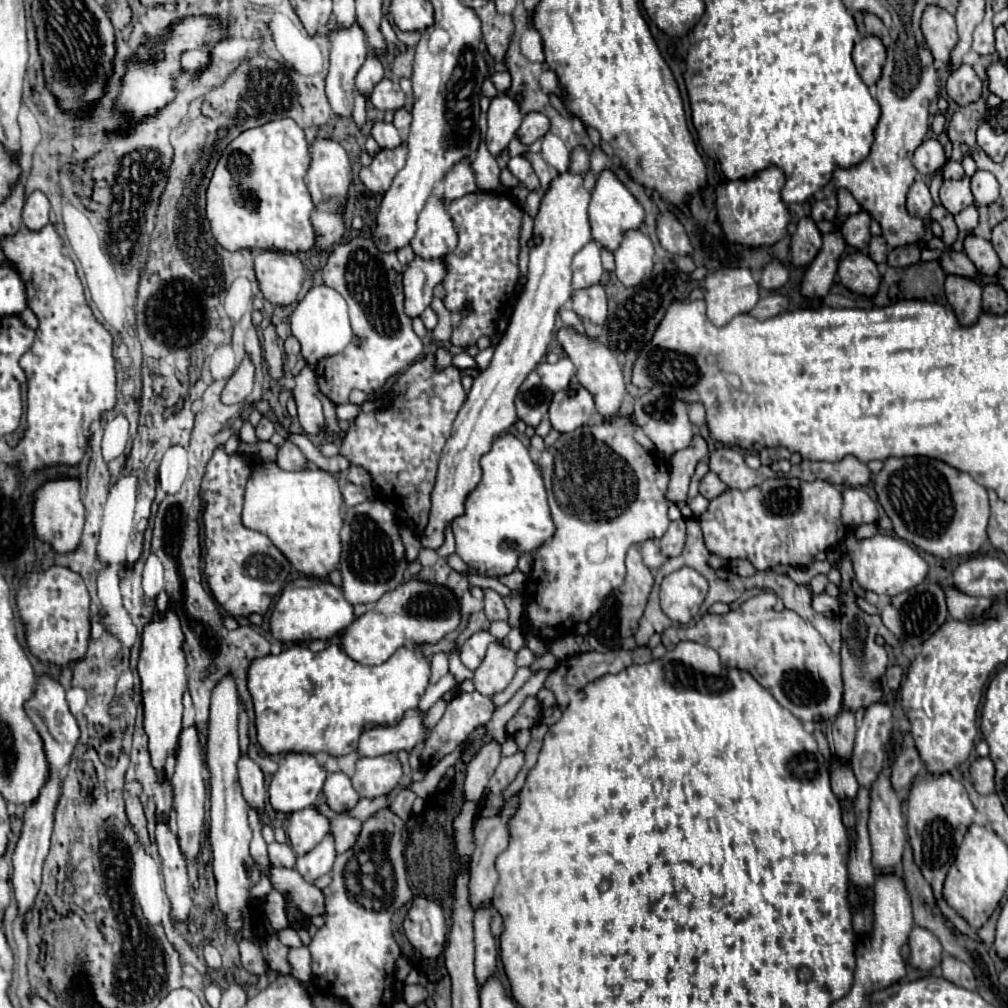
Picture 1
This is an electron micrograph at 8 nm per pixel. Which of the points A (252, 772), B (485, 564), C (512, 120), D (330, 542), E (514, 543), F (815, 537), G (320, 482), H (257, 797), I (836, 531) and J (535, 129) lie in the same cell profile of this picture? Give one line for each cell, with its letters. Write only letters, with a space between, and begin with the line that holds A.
A H
B E
C
D G
F I
J

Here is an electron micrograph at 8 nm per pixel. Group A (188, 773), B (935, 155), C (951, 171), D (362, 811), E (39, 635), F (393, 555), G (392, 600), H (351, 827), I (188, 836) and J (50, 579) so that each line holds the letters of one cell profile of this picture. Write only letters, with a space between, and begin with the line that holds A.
A I
B
C
D
E J
F
G
H

